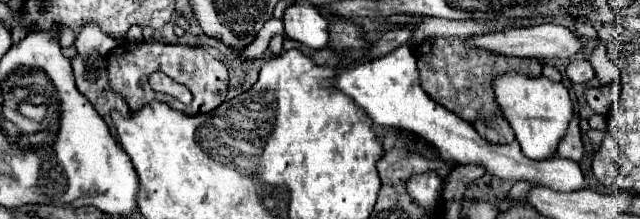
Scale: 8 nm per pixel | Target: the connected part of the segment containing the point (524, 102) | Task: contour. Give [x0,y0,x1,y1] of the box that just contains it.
[494,75,574,161]

